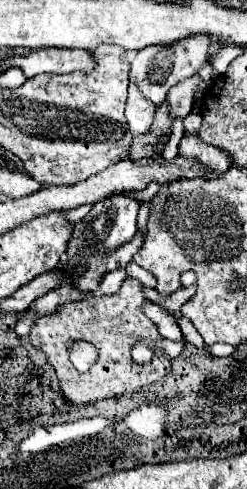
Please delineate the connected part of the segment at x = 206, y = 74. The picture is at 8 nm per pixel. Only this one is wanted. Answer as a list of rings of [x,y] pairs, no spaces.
[[[186,36],[186,40],[178,40],[178,44],[168,44],[168,46],[150,46],[144,48],[136,54],[136,58],[130,64],[130,76],[138,84],[140,92],[160,106],[168,94],[168,90],[178,84],[184,78],[190,78],[194,74],[202,74],[202,79],[208,84],[215,80],[219,73],[213,67],[206,64],[206,54],[210,50],[210,36]]]

